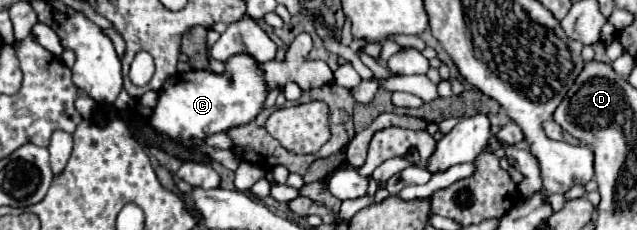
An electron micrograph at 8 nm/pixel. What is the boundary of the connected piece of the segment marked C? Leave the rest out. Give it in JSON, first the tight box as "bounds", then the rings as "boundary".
{"bounds":[152,55,268,145],"boundary":[[[232,55],[224,63],[224,73],[188,71],[170,77],[160,89],[158,105],[152,115],[152,127],[186,145],[202,143],[208,135],[254,121],[264,109],[266,97],[268,85],[260,63],[252,55]]]}

